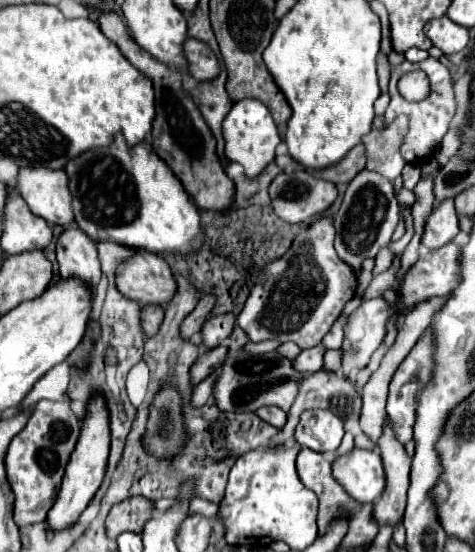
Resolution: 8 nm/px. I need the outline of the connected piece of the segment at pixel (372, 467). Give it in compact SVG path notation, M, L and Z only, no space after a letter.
M354 447L352 453L332 461L332 471L346 493L360 503L378 501L386 485L378 449L370 451Z

